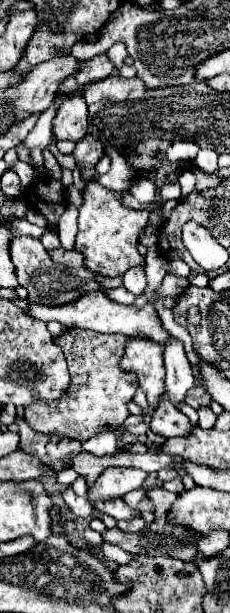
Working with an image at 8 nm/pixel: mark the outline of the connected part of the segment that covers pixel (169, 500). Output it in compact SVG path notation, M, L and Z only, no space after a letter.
M159 485L151 487L147 491L147 497L151 499L151 503L155 505L155 523L145 527L143 531L135 533L135 541L121 541L121 529L107 529L105 531L105 541L107 543L113 543L113 545L119 545L121 549L129 551L129 553L135 553L135 555L149 555L149 557L159 557L159 555L165 555L165 557L173 557L173 559L181 559L183 563L195 563L197 555L199 555L199 549L197 549L197 539L201 537L197 531L193 531L191 527L185 527L185 525L167 525L167 513L171 509L171 505L175 503L177 499L177 493L171 493Z

